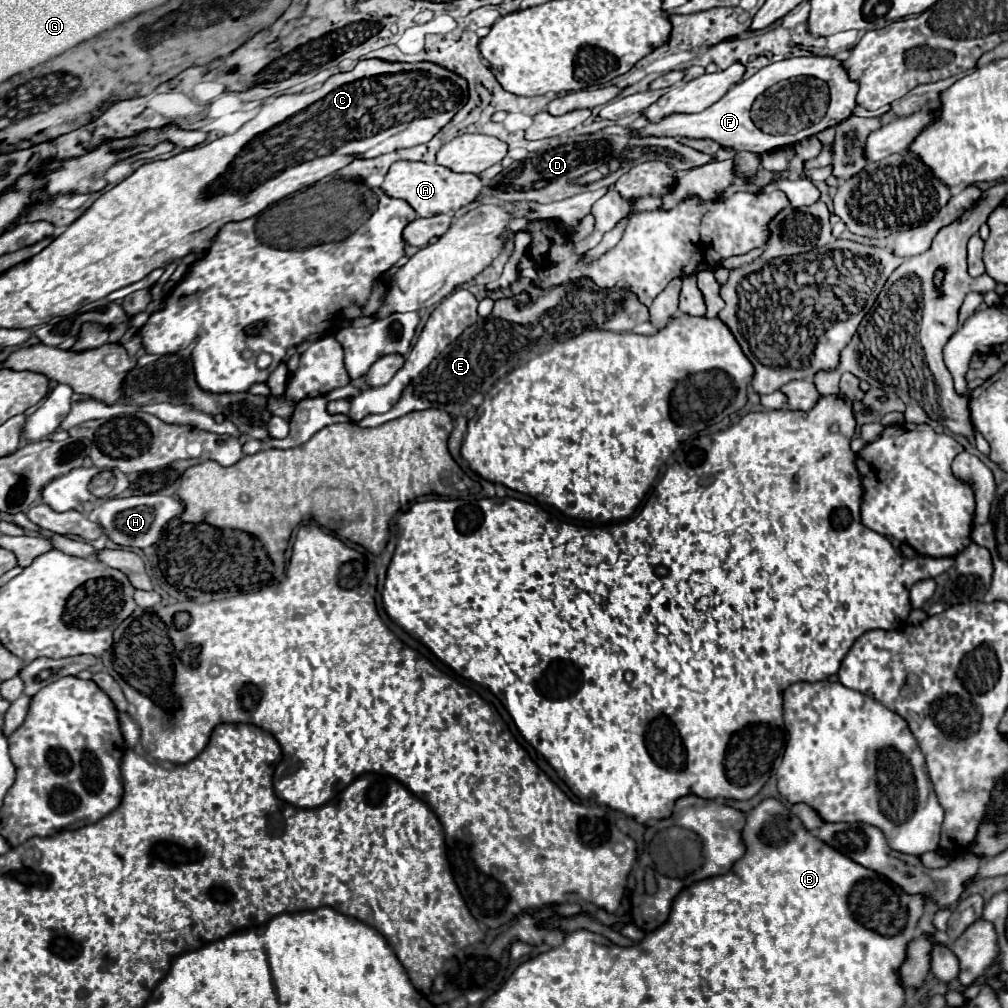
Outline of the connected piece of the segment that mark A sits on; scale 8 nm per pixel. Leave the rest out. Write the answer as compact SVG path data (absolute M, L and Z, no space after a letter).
M394 163L384 177L382 189L390 197L404 199L420 217L434 217L440 213L452 215L454 211L476 201L482 193L482 181L474 173L456 173L438 163Z

